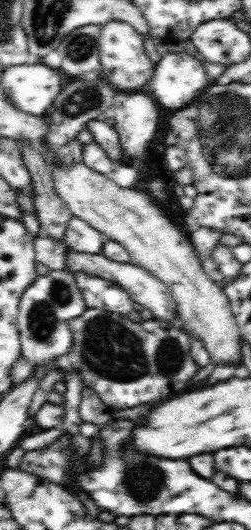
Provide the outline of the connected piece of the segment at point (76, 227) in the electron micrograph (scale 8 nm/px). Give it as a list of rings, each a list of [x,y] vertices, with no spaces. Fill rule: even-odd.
[[[74,216],[68,222],[63,236],[67,248],[90,254],[100,253],[106,240],[109,240],[108,236],[90,227],[85,220]]]

